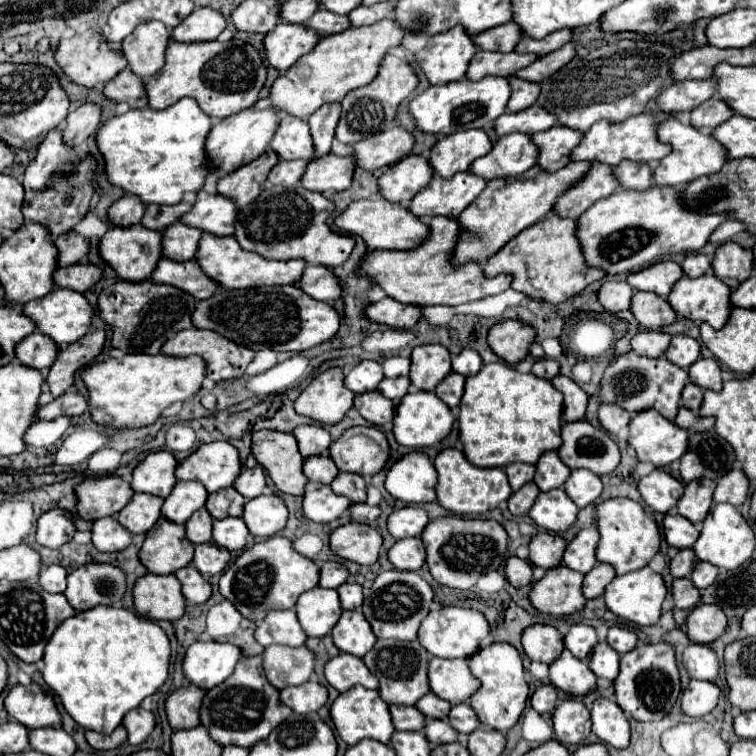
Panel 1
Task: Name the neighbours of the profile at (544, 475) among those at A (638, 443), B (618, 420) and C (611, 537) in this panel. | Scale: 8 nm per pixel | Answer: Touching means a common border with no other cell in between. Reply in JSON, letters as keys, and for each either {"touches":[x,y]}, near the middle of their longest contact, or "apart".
{"A":"apart","B":"apart","C":"apart"}

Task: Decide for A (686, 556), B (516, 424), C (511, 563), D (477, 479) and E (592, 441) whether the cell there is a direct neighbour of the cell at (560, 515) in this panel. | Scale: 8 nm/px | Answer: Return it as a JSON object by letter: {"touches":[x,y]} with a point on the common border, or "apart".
{"A":"apart","B":"apart","C":"apart","D":"apart","E":"apart"}

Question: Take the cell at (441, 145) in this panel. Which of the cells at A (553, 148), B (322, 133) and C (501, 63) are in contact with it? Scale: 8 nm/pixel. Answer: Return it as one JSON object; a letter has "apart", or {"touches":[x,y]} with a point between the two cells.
{"A":"apart","B":"apart","C":"apart"}

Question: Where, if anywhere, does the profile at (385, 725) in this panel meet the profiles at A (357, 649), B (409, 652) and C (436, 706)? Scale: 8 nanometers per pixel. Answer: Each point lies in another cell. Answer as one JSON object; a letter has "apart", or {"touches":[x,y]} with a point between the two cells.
{"A":"apart","B":{"touches":[382,698]},"C":"apart"}

